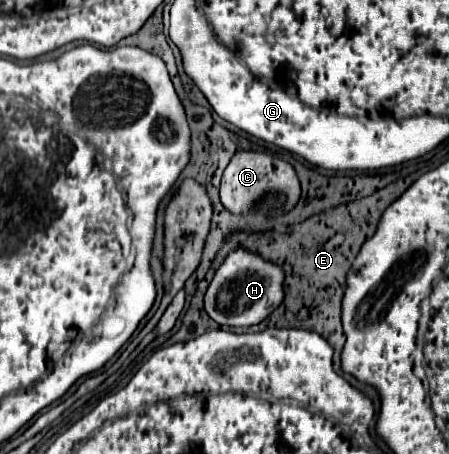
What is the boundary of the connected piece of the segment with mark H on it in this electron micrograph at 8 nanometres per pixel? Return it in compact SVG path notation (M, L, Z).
M243 247L233 249L215 271L205 293L205 313L219 325L251 327L265 321L283 301L283 267L263 259L259 253L247 253Z

